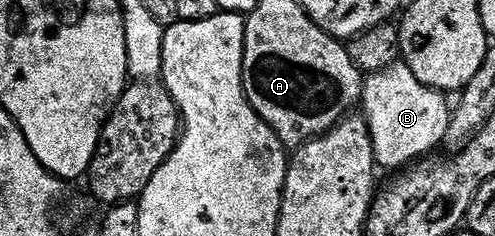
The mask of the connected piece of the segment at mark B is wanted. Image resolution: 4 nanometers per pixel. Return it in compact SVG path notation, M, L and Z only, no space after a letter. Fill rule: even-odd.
M395 64L371 73L364 82L364 103L366 111L364 117L370 128L370 139L374 145L374 160L379 167L382 166L389 172L398 172L419 160L425 159L452 130L452 110L446 107L446 102L441 93L430 87L420 84L416 76L405 64Z

